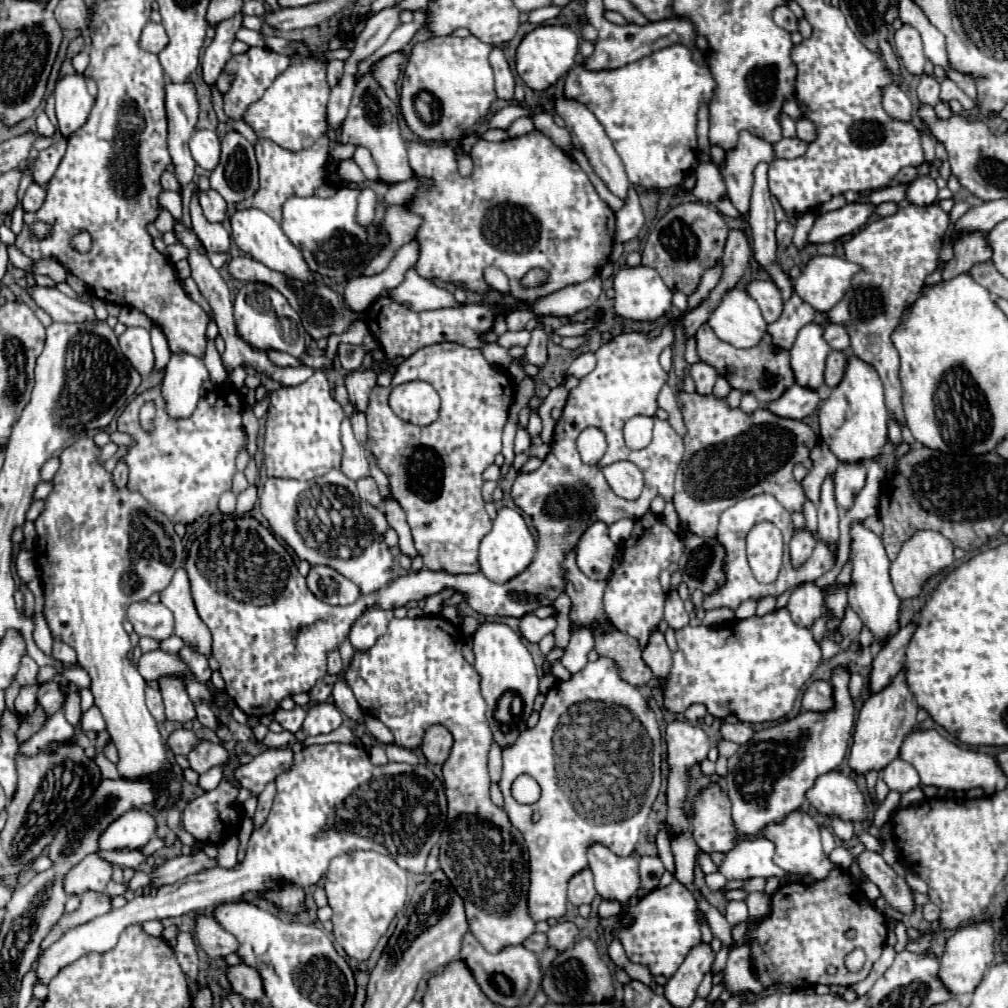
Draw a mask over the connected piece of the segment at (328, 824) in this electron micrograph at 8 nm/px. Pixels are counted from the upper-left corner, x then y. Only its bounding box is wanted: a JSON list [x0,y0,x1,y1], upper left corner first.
[37,744,445,982]

